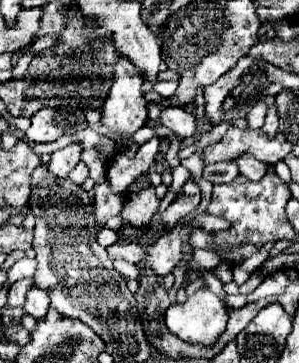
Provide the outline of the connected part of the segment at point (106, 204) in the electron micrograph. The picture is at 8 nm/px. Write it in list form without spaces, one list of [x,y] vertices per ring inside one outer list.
[[[103,182],[103,184],[97,184],[95,186],[95,218],[97,218],[97,226],[103,228],[105,222],[111,218],[111,216],[117,216],[121,214],[121,208],[123,208],[123,198],[119,194],[113,194],[109,190],[109,184]]]

